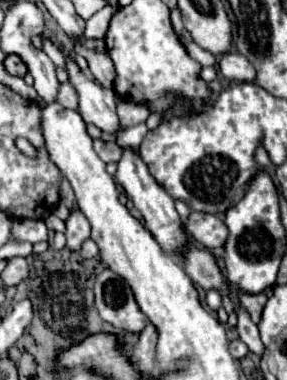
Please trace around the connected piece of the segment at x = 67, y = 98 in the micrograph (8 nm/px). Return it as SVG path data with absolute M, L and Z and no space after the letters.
M61 83L57 93L57 103L61 103L67 109L77 109L77 93L73 91L73 87L69 87L69 83Z

